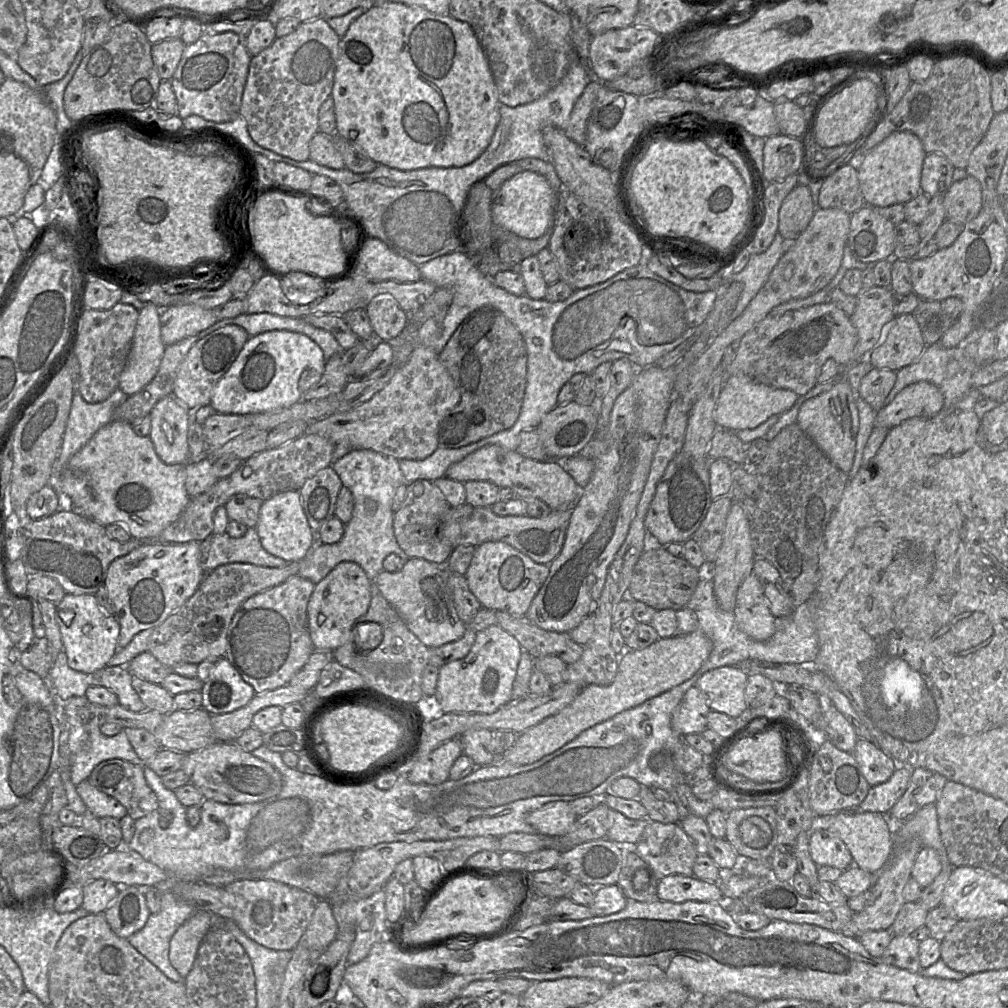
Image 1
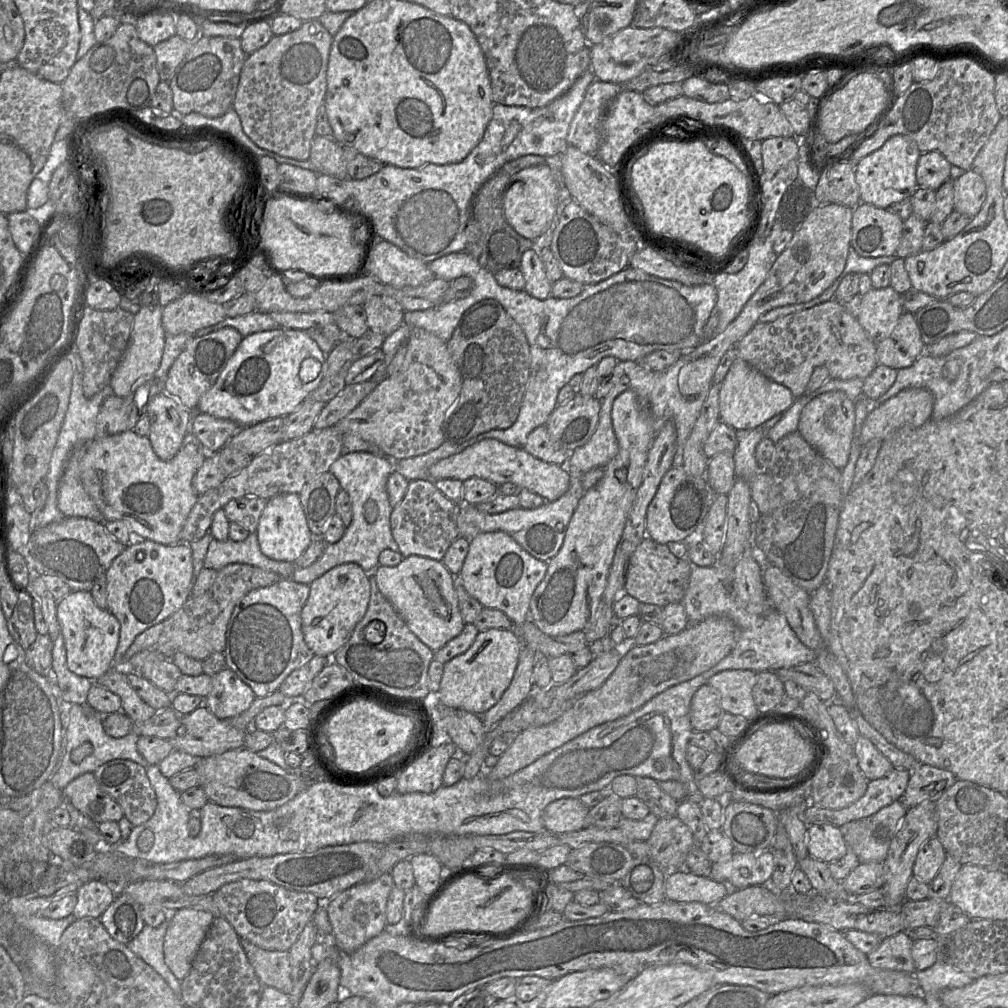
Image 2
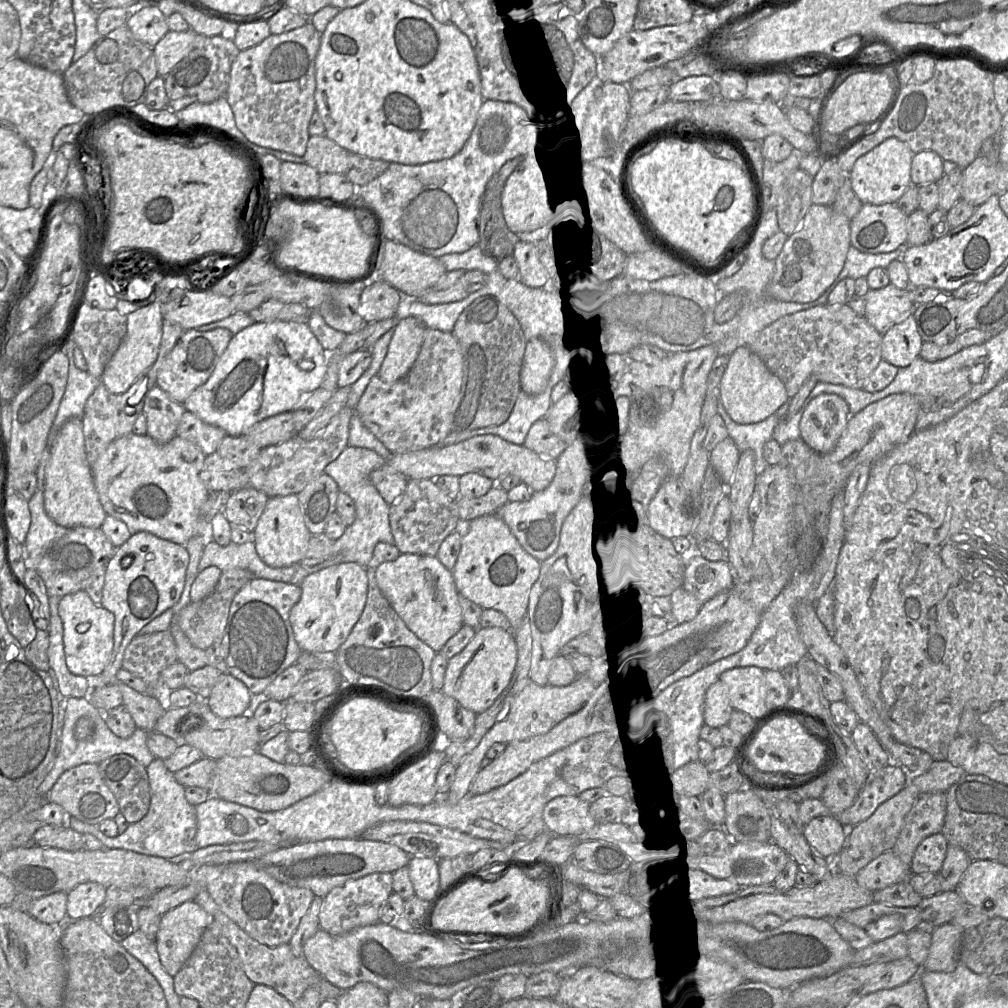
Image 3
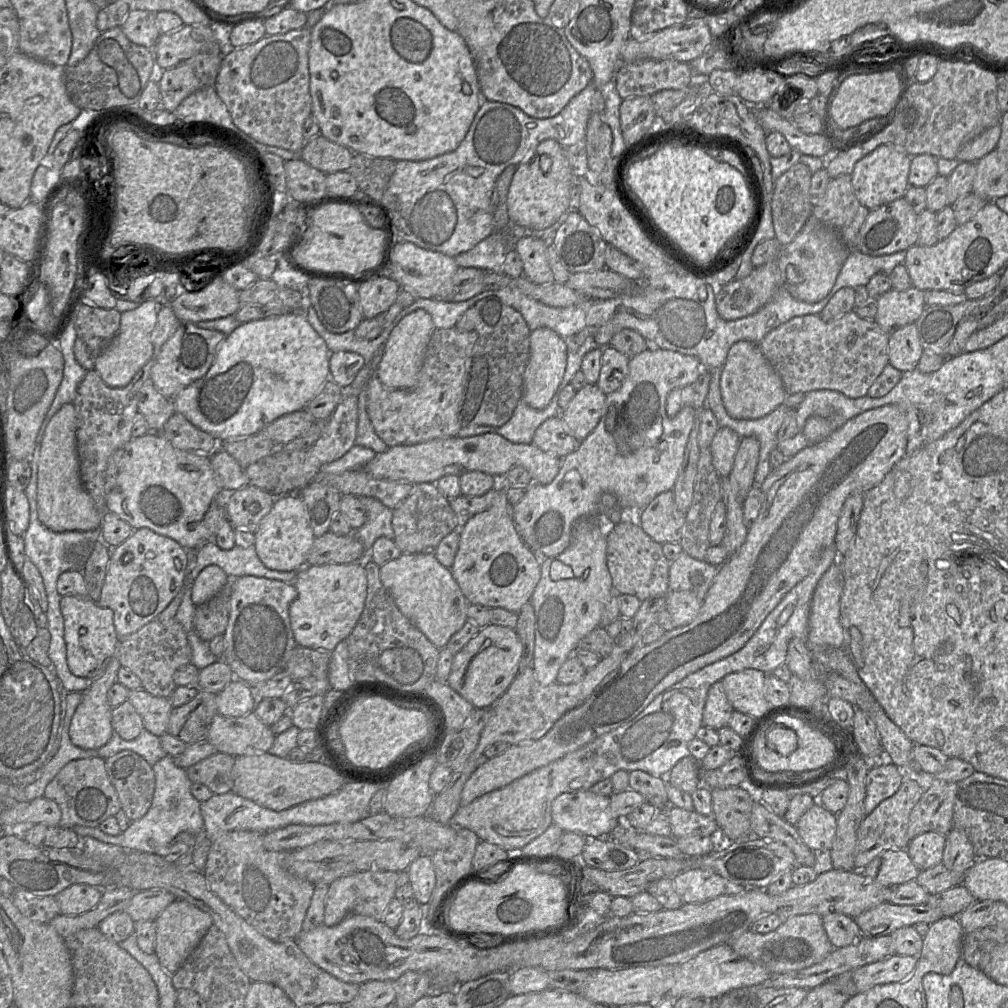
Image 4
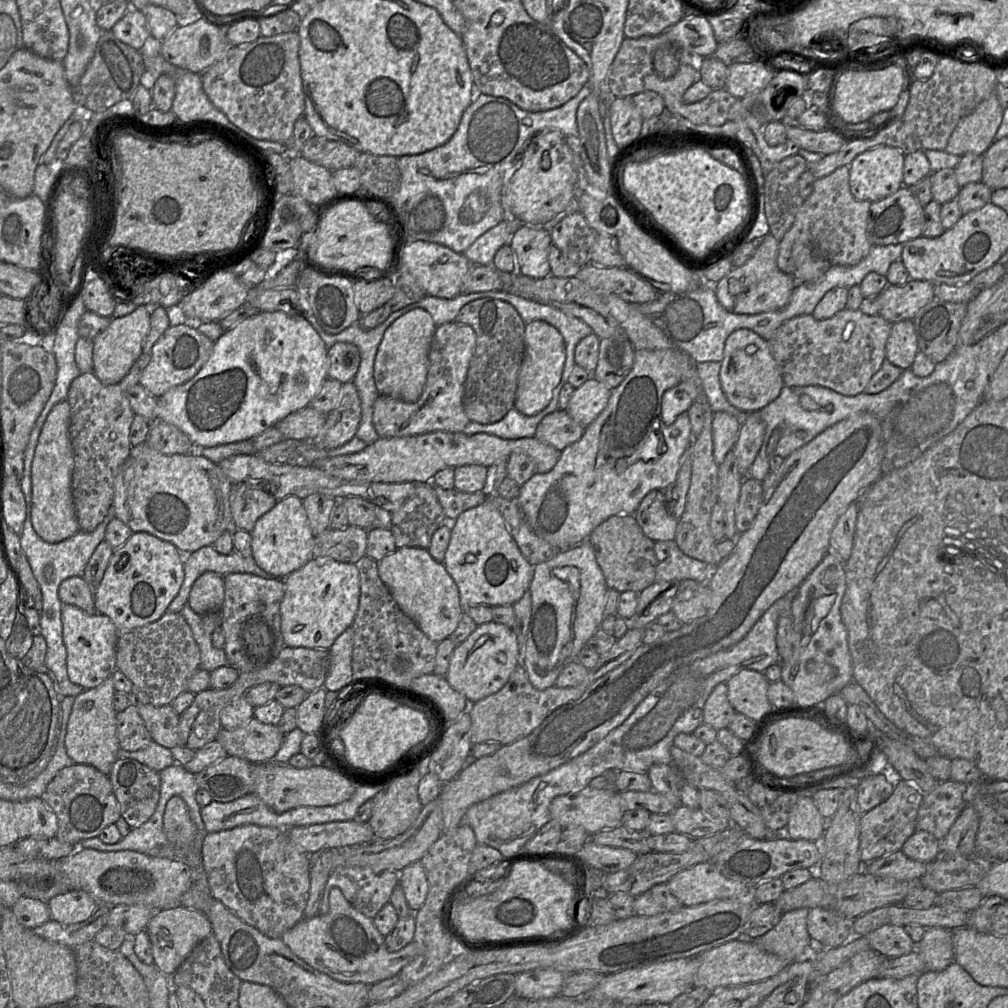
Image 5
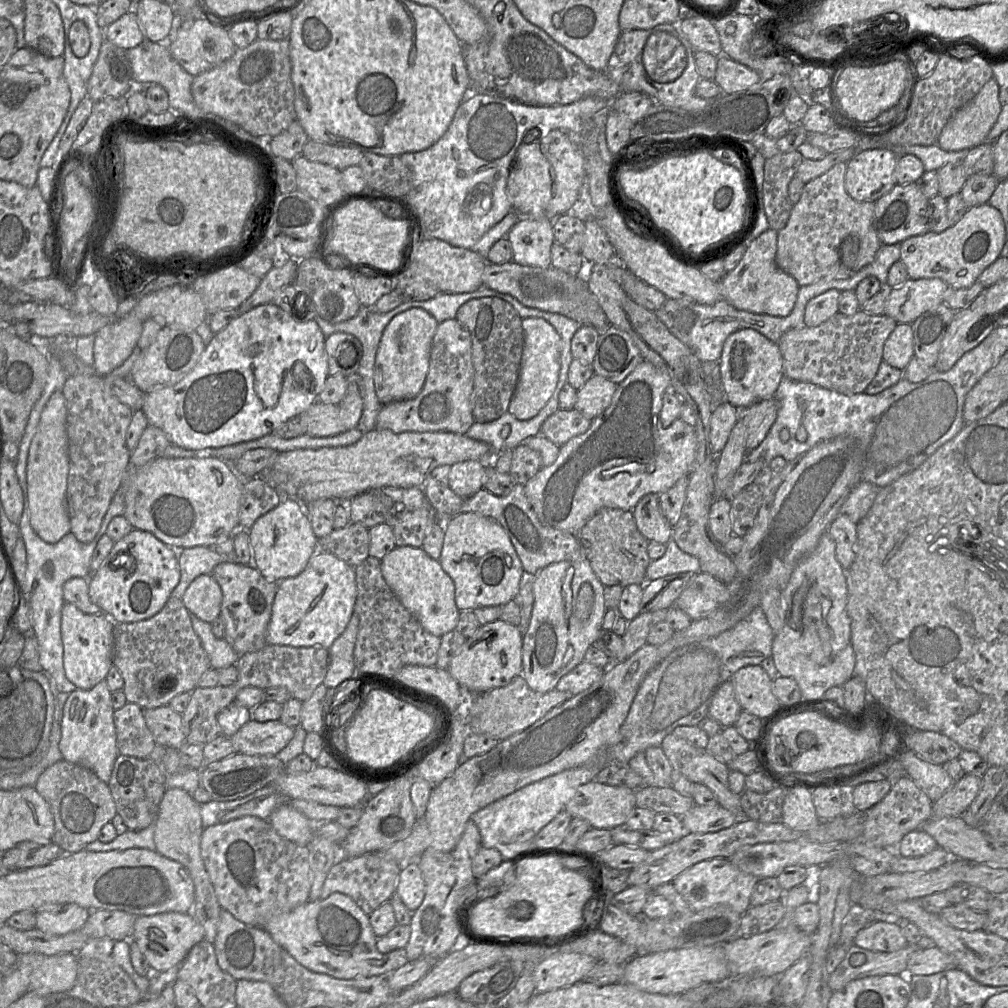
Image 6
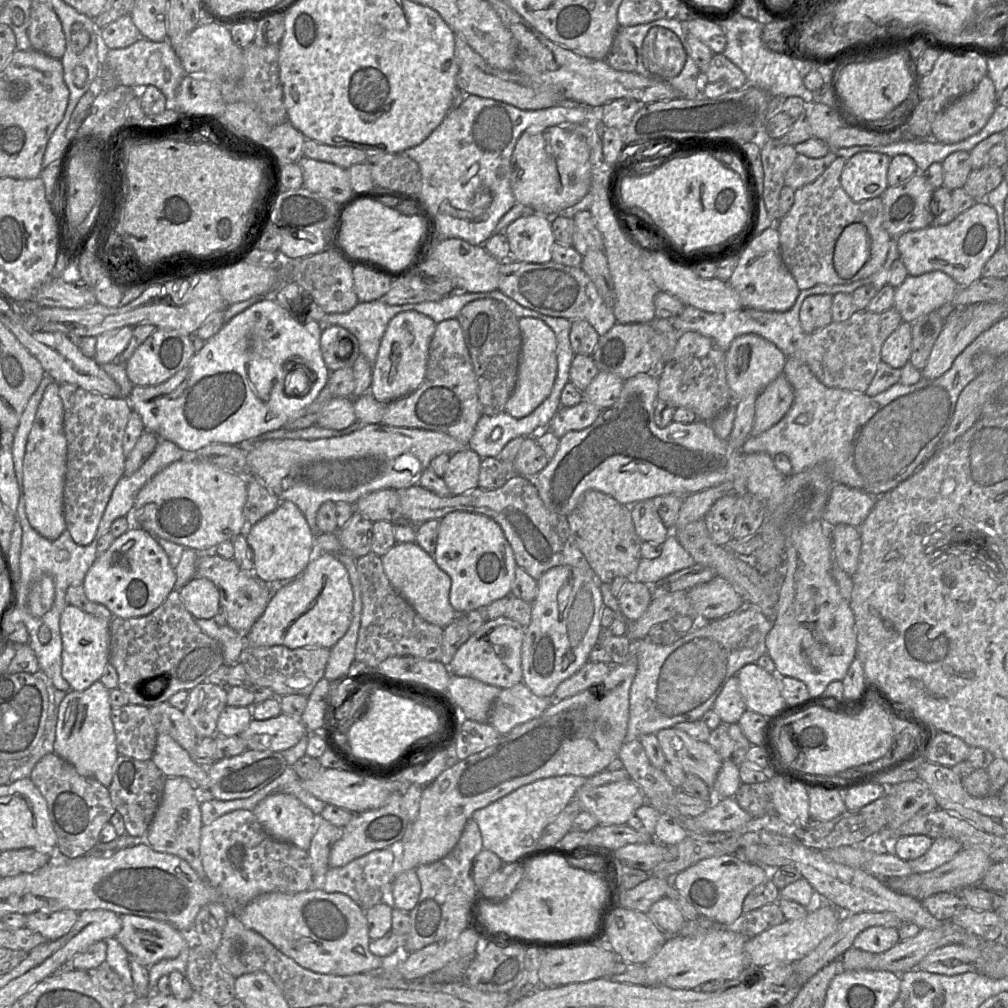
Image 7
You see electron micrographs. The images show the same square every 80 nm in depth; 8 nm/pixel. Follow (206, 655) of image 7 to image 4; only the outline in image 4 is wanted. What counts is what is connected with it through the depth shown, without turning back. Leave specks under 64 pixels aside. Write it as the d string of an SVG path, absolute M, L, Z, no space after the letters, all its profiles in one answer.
M154 619L138 631L123 637L118 644L116 657L121 667L131 671L141 681L141 689L149 694L169 698L176 689L174 673L182 666L191 664L192 651L182 625L176 619Z

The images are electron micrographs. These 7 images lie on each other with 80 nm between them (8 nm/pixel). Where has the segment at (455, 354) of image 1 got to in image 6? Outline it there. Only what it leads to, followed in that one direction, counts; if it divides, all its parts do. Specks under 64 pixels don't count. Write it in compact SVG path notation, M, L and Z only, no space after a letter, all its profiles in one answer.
M483 297L464 303L458 309L456 319L469 331L472 339L474 420L479 423L494 421L508 412L518 382L524 346L522 318L507 301Z

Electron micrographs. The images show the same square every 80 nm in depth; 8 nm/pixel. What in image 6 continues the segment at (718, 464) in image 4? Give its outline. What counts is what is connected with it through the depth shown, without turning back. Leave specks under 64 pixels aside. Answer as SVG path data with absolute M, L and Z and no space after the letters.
M727 401L716 404L710 419L709 443L711 452L718 456L724 449L733 427L739 420L740 409Z

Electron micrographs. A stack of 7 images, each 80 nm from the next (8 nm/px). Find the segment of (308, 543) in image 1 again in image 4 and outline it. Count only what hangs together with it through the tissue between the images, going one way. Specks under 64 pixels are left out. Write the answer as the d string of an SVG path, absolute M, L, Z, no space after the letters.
M299 494L276 497L271 510L261 520L255 535L255 550L261 562L271 570L299 571L307 565L315 539L309 516Z

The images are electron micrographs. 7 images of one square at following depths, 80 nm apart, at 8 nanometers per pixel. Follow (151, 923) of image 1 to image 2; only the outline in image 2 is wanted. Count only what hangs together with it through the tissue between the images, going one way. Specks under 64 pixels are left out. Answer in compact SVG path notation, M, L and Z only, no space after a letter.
M167 918L161 925L144 925L140 933L126 946L150 965L169 985L174 994L182 1000L181 980L177 979L164 961L164 937L169 925Z

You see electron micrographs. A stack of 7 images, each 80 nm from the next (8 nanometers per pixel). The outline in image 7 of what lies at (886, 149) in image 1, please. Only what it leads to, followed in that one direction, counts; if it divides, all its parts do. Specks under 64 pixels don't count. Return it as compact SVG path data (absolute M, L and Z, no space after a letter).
M860 152L847 159L840 183L854 202L863 202L883 194L889 186L887 171L891 158L876 152Z

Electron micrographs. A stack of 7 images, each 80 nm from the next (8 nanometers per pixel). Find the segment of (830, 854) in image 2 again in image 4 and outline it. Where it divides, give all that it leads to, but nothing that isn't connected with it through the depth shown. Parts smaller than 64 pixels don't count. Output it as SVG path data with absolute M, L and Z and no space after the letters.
M817 802L801 816L795 828L804 844L818 854L818 869L830 867L827 866L827 853L836 834L836 815Z

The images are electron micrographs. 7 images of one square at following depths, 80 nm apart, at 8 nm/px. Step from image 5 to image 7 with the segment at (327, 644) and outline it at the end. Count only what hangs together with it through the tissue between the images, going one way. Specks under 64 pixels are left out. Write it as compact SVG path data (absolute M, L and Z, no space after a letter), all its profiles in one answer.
M316 552L299 576L292 580L272 581L269 584L272 586L273 595L264 613L245 636L246 646L331 648L348 630L354 596L348 572L333 554Z

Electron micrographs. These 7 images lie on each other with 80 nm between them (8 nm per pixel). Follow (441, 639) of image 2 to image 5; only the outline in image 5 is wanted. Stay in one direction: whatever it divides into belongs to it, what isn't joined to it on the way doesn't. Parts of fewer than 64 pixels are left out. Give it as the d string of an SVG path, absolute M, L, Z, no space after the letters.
M397 548L378 562L378 575L399 608L432 641L439 643L454 632L464 612L460 604L459 590L444 564L435 561L427 549Z

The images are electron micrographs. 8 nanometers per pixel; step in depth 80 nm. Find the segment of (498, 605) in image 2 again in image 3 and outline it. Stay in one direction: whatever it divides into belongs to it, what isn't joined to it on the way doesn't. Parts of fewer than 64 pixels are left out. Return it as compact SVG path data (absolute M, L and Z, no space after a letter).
M493 513L469 523L452 575L459 595L483 609L495 609L505 614L514 634L526 616L530 591L539 578L540 569L541 561L528 553L508 525Z

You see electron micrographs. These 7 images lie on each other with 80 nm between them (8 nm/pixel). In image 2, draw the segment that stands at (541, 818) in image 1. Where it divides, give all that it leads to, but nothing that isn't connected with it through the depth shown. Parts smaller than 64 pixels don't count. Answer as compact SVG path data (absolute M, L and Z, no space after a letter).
M579 798L555 800L542 813L544 829L551 833L567 833L586 828L589 810Z

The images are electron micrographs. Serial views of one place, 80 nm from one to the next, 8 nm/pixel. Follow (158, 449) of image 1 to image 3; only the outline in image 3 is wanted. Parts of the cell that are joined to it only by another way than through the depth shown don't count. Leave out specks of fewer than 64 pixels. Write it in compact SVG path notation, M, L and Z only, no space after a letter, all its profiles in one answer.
M158 386L153 387L145 397L142 411L147 418L147 435L157 443L168 443L177 436L176 430L185 411L183 404L173 400Z

